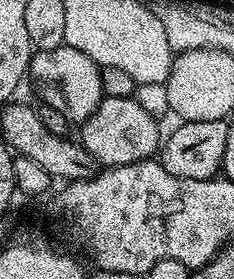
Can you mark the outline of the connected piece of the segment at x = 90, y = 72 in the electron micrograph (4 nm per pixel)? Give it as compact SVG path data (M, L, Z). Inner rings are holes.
M59 47L49 51L36 51L32 64L28 66L27 78L32 79L36 91L40 94L39 102L51 109L58 109L69 124L79 125L88 120L90 113L98 109L100 100L105 98L102 89L100 68L86 53L78 53L73 47Z

